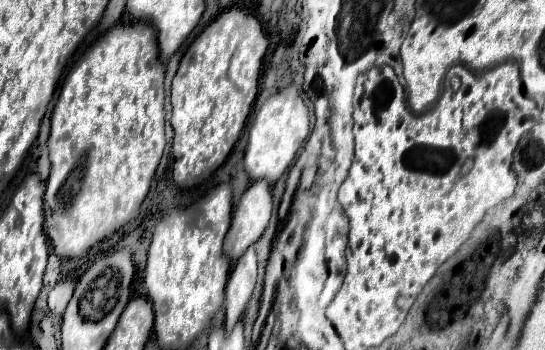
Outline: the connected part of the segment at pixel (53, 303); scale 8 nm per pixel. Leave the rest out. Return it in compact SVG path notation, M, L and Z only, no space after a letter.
M58 281L56 287L48 293L48 307L56 317L64 315L64 309L68 301L72 299L74 293L74 283L72 281Z

